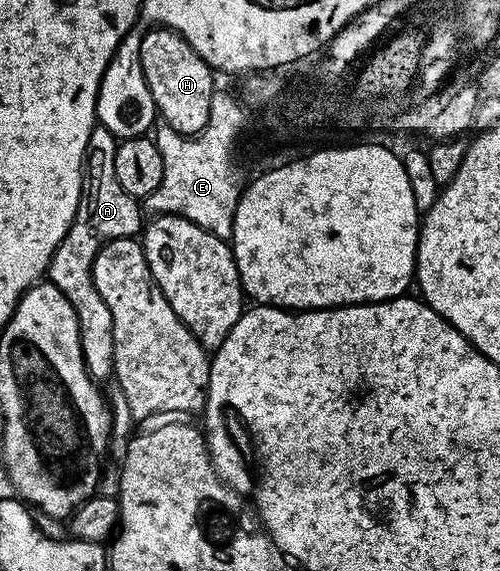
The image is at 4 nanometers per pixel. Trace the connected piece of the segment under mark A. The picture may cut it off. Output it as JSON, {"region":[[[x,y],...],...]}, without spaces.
{"region":[[[95,126],[91,130],[81,174],[79,206],[75,210],[75,218],[63,242],[59,242],[59,246],[53,252],[47,273],[48,283],[54,284],[75,310],[75,318],[81,331],[85,368],[98,382],[104,382],[113,376],[115,330],[111,310],[107,310],[107,302],[103,302],[95,286],[93,263],[99,250],[107,242],[136,237],[143,228],[143,219],[141,220],[143,208],[138,197],[127,194],[127,190],[119,186],[119,178],[115,175],[115,150],[118,143],[118,138],[105,127]]]}

